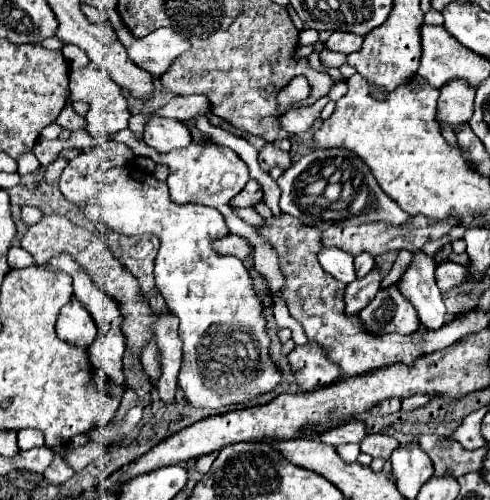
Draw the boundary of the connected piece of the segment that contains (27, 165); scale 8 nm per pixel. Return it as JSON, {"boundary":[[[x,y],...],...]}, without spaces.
{"boundary":[[[26,150],[20,158],[18,158],[18,172],[20,174],[30,174],[30,172],[36,172],[38,170],[38,160],[36,156],[32,154],[32,150]]]}

